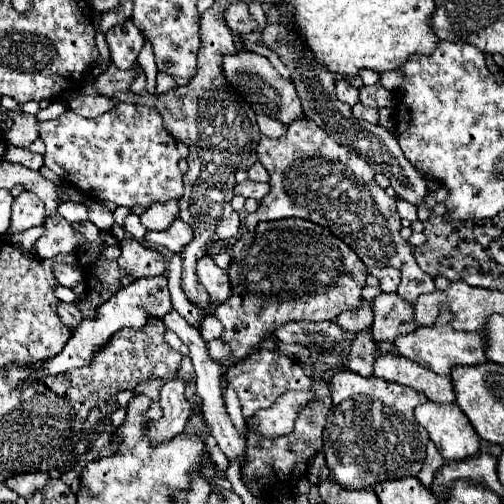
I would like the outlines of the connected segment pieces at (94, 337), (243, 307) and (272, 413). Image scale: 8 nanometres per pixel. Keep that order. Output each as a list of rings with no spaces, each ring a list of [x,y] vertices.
[[[147,277],[147,279],[137,279],[131,285],[119,289],[111,299],[107,299],[101,307],[97,307],[97,317],[93,319],[83,319],[77,329],[73,331],[73,337],[67,341],[65,349],[57,353],[57,357],[51,357],[45,361],[41,367],[33,371],[33,379],[49,377],[49,375],[59,375],[67,373],[75,367],[85,367],[91,365],[91,357],[99,353],[109,339],[123,327],[143,327],[149,317],[163,317],[165,313],[171,311],[171,295],[167,289],[167,277]]]
[[[279,219],[259,223],[255,231],[245,231],[231,247],[231,263],[227,269],[231,281],[231,297],[225,303],[219,303],[213,315],[223,323],[221,341],[231,347],[231,355],[223,361],[221,369],[221,391],[225,391],[227,377],[225,373],[241,363],[249,353],[267,341],[267,335],[275,333],[285,321],[335,321],[343,311],[357,311],[363,305],[361,291],[365,289],[365,279],[369,269],[363,261],[329,229],[315,225],[305,219]]]
[[[291,391],[285,393],[277,403],[269,409],[259,411],[253,417],[253,427],[263,437],[279,437],[293,431],[293,423],[297,417],[297,409],[305,405],[305,401],[311,401],[313,393],[309,391]]]

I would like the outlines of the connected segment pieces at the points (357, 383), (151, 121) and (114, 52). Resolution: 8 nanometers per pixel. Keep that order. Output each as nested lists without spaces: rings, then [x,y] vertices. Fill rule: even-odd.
[[[339,371],[329,381],[329,391],[333,397],[333,409],[329,413],[327,425],[323,429],[323,453],[327,459],[327,469],[331,471],[333,479],[349,491],[361,491],[373,487],[381,481],[391,479],[405,479],[417,477],[423,461],[425,461],[425,447],[429,443],[429,435],[421,429],[413,417],[417,405],[425,403],[425,395],[409,389],[405,385],[389,383],[377,377],[361,377],[353,371]]]
[[[117,103],[111,111],[95,119],[65,111],[53,121],[43,121],[39,135],[47,145],[45,167],[93,199],[131,209],[135,205],[149,207],[151,203],[179,199],[183,195],[181,171],[177,167],[181,159],[177,139],[165,129],[153,107]]]
[[[125,21],[123,25],[109,29],[105,37],[107,37],[109,51],[111,51],[111,61],[119,69],[131,69],[145,41],[141,37],[141,31],[131,21]]]

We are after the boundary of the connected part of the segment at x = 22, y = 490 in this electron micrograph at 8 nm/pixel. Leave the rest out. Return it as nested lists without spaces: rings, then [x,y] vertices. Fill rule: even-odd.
[[[23,473],[23,475],[17,475],[17,477],[11,477],[5,481],[5,485],[9,489],[13,489],[15,493],[19,493],[21,497],[29,497],[33,495],[37,489],[45,487],[45,481],[49,481],[49,473]]]

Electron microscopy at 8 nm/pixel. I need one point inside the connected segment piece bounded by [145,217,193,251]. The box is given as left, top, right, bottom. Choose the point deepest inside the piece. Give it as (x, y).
(179, 234)

